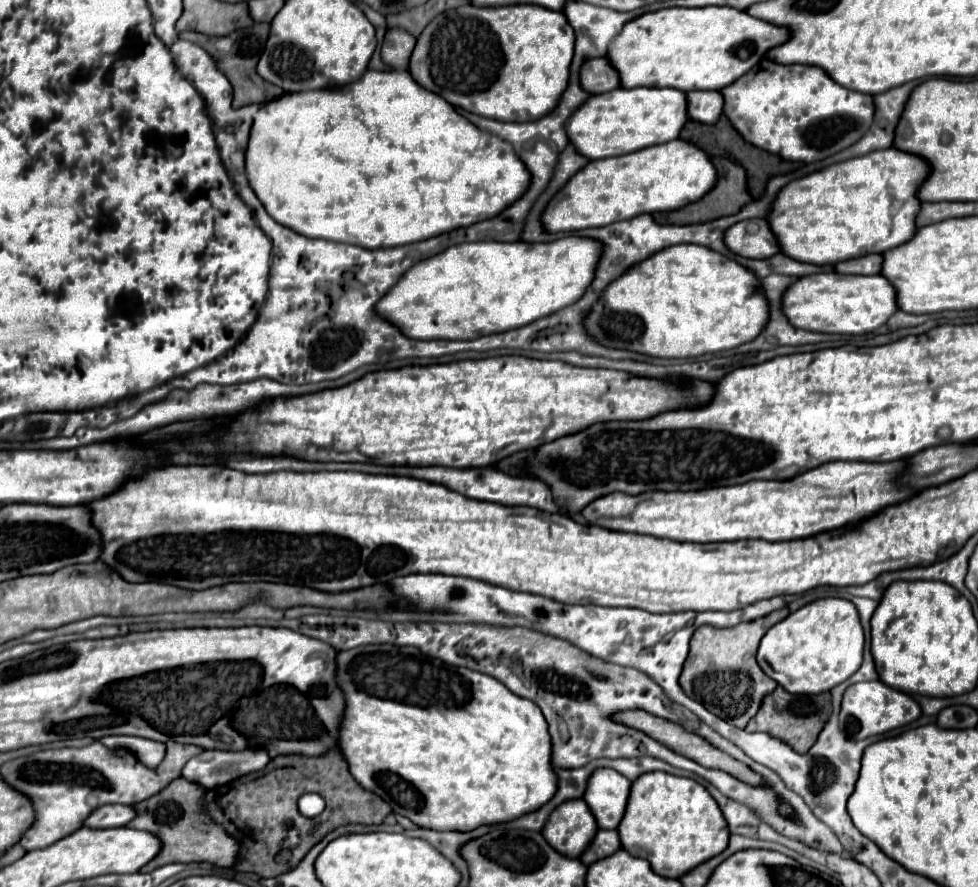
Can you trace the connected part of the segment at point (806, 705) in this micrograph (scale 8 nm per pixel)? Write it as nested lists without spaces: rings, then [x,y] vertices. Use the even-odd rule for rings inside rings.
[[[781,686],[773,690],[773,694],[763,698],[761,710],[755,714],[755,718],[747,724],[747,732],[767,732],[773,738],[779,738],[781,742],[787,742],[795,752],[805,754],[813,742],[817,740],[817,734],[823,730],[825,722],[831,714],[831,696],[829,692],[817,694],[817,696],[795,696],[785,692]]]

